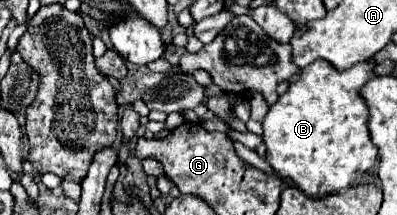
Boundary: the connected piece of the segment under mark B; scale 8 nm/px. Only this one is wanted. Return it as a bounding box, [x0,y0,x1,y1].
[261,60,377,198]

